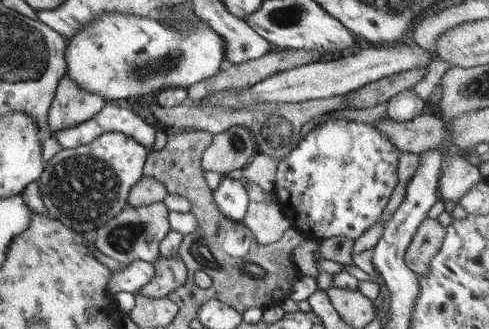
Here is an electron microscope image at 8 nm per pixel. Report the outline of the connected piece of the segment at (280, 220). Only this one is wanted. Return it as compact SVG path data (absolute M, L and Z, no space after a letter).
M249 202L243 223L253 232L259 245L275 243L292 227L276 202Z

